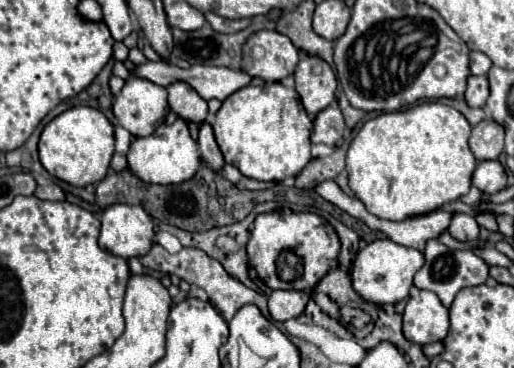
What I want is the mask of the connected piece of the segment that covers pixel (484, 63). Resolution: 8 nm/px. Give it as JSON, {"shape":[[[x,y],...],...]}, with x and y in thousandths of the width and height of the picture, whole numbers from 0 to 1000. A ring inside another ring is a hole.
{"shape":[[[916,141],[916,201],[947,201],[959,168],[940,141]]]}

